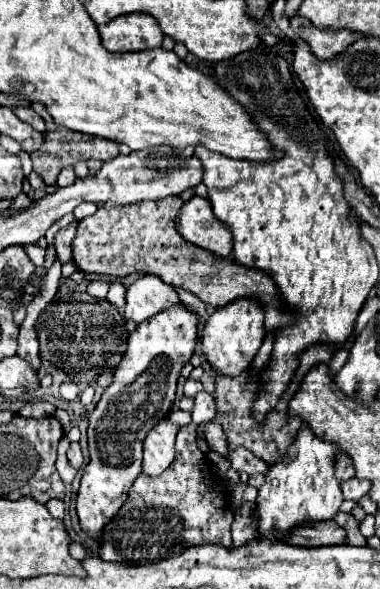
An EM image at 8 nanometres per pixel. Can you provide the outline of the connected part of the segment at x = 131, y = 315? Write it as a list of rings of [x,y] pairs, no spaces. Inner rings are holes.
[[[152,274],[134,280],[126,290],[126,320],[144,322],[170,304],[178,304],[176,290]]]

